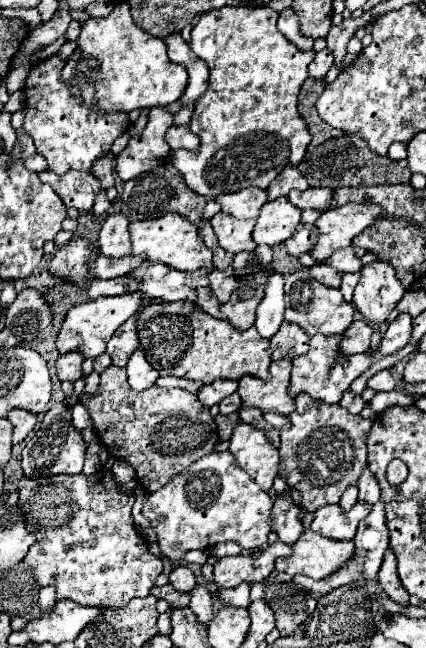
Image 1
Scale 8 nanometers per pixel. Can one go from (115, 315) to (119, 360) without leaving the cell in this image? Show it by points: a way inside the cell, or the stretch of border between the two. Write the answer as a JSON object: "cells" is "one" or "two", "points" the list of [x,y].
{"cells":"two","points":[[106,352],[107,345],[114,332],[126,320],[129,320],[133,315],[137,315]]}

